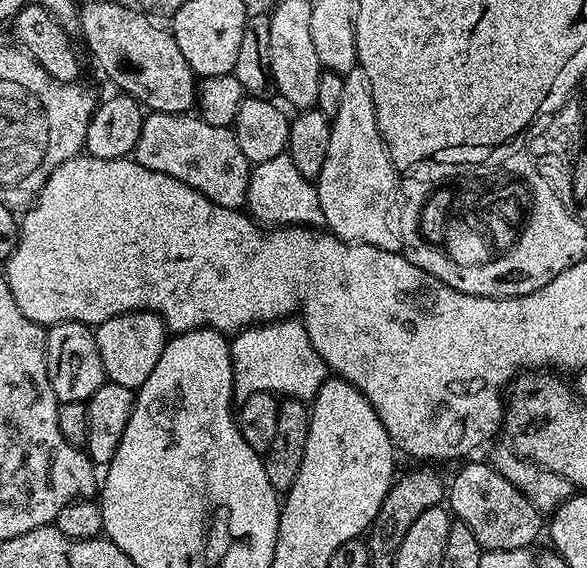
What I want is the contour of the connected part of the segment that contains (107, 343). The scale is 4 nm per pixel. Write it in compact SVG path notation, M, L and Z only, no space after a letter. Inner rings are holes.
M134 310L131 314L104 320L96 327L94 335L107 379L133 391L137 391L144 380L152 376L152 368L156 368L156 360L160 360L160 352L164 352L168 341L168 331L162 317L149 310Z

